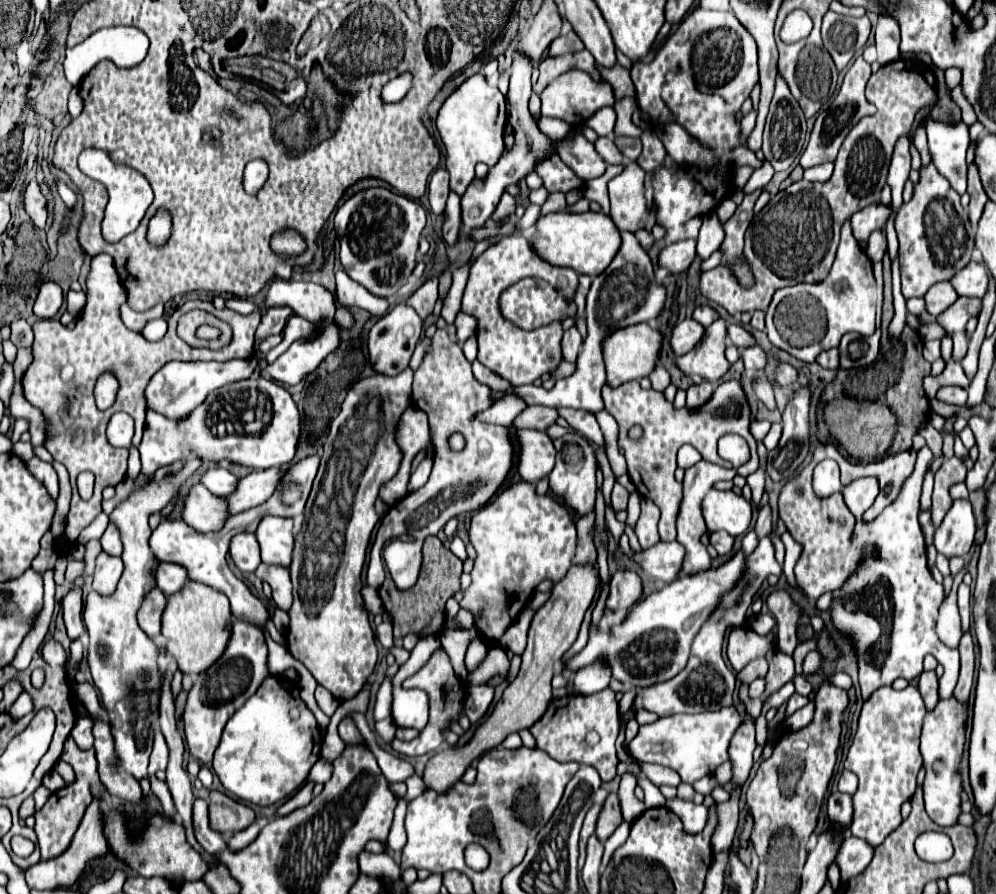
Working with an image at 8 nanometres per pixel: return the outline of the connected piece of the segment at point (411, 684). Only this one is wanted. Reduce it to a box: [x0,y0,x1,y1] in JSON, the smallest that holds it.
[390,648,464,756]

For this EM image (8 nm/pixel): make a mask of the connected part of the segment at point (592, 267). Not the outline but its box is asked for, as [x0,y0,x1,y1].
[530,212,620,276]

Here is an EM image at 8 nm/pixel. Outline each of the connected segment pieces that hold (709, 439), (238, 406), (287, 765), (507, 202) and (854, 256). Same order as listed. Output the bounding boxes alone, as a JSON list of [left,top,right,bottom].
[[602,380,758,540],[108,378,300,480],[214,676,320,806],[492,192,516,220],[768,220,876,362]]

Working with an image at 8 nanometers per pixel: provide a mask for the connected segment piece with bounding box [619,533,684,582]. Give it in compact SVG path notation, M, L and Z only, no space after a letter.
M624 533L619 540L619 546L630 558L634 560L648 576L652 576L658 582L674 582L678 578L680 566L682 566L682 556L684 556L684 546L678 542L658 542L646 550L632 552L629 539Z

